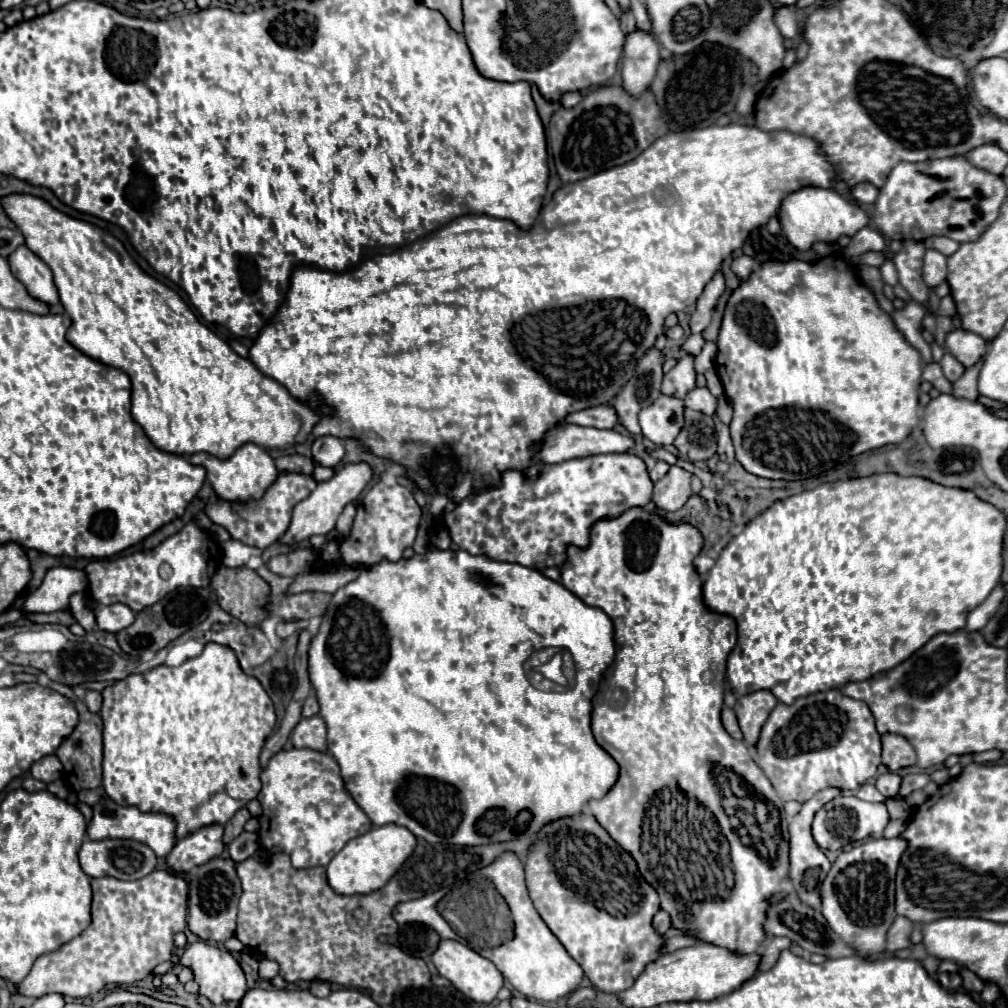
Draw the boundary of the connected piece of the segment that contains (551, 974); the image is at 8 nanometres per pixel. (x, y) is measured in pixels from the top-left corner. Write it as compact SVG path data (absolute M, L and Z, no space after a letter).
M514 852L500 854L490 866L482 868L482 877L490 878L496 886L496 890L506 900L512 920L514 920L514 936L506 940L502 946L490 948L486 958L504 974L504 978L526 998L542 1000L542 1002L554 1002L558 998L564 998L572 994L582 978L584 972L580 964L566 952L566 948L560 944L560 940L550 932L550 928L544 924L544 920L538 916L526 884L524 884L524 866L522 860Z

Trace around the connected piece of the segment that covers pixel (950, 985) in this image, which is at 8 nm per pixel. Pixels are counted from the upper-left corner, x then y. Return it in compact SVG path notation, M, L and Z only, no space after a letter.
M942 972L942 974L938 974L938 982L940 982L946 990L958 990L958 988L962 986L962 976L960 976L958 972L954 972L954 974Z

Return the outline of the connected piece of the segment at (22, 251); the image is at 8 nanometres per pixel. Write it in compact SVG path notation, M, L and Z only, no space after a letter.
M18 246L10 256L8 264L12 274L26 286L28 294L46 304L58 304L58 290L52 280L50 268L32 254L26 246Z

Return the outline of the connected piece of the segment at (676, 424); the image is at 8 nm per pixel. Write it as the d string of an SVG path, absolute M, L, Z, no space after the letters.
M660 396L652 406L640 412L642 434L658 446L674 442L684 424L684 402L672 396Z

